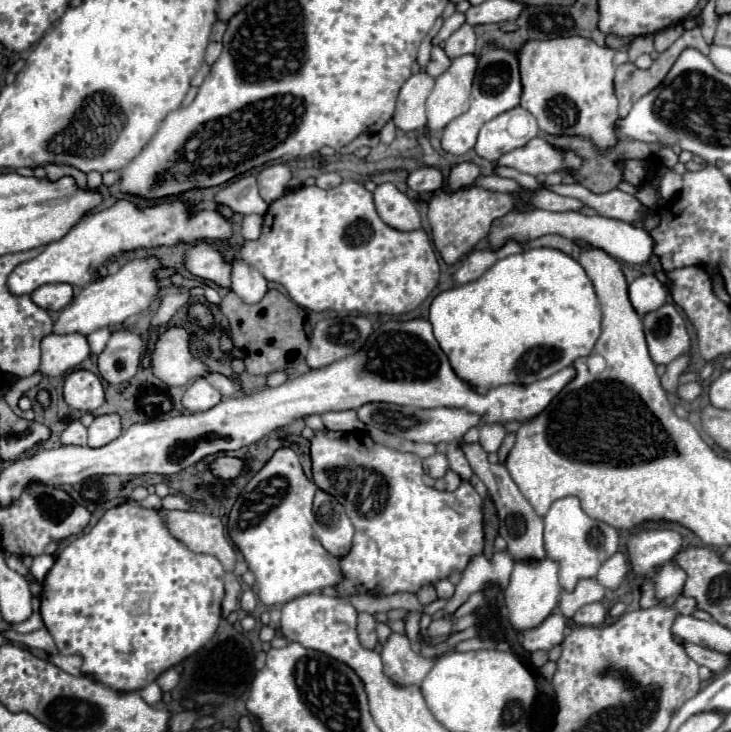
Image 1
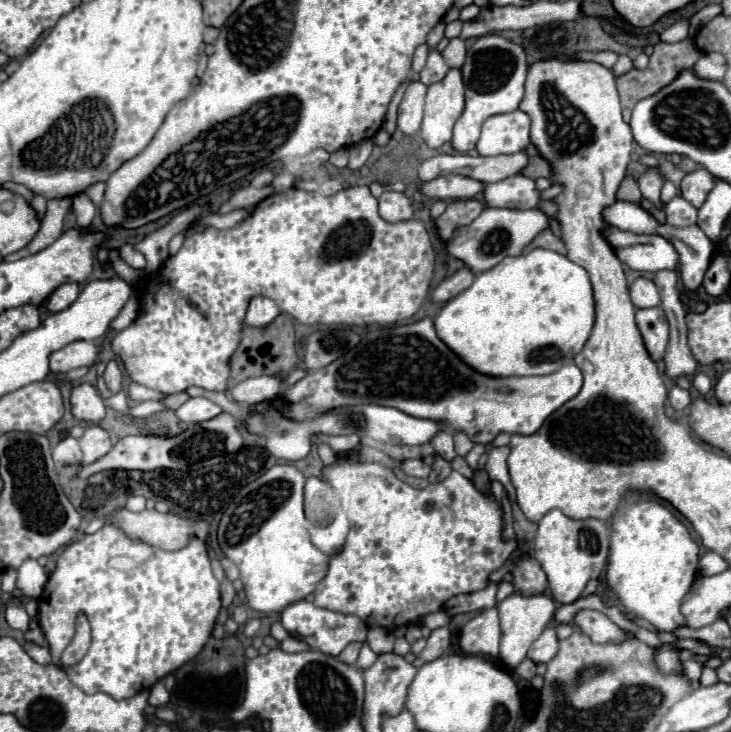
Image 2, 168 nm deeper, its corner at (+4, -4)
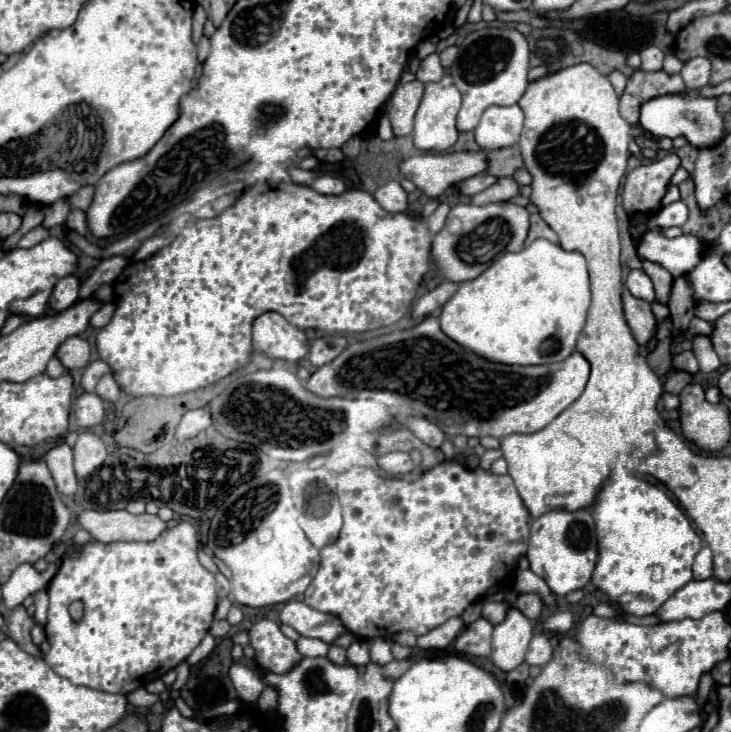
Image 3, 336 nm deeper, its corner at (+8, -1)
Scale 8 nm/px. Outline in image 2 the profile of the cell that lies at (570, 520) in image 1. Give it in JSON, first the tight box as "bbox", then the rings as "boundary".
{"bbox":[535,510,609,604],"boundary":[[[551,510],[539,520],[539,530],[535,536],[535,560],[547,574],[547,582],[555,602],[559,604],[575,602],[581,596],[587,582],[601,576],[607,564],[607,554],[609,532],[603,520],[595,518],[573,520],[559,510]]]}

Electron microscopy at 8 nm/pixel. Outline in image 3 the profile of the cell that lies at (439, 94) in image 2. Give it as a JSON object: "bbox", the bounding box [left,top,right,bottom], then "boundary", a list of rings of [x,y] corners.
{"bbox":[413,73,461,151],"boundary":[[[447,73],[437,83],[425,85],[423,101],[415,115],[415,129],[413,129],[413,143],[419,151],[447,151],[457,141],[457,129],[455,129],[455,117],[461,107],[461,93],[455,89],[455,83],[451,81],[451,75]]]}

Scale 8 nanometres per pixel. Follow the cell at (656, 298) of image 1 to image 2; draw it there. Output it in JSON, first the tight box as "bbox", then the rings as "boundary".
{"bbox":[629,278,659,308],"boundary":[[[637,278],[629,286],[629,292],[631,292],[631,302],[635,304],[635,308],[653,308],[653,306],[659,306],[657,286],[649,278]]]}

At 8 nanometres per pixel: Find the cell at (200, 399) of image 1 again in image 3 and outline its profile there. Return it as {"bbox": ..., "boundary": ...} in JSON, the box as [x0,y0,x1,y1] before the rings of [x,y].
{"bbox":[177,407,211,439],"boundary":[[[207,407],[201,409],[191,409],[181,417],[179,429],[177,429],[177,437],[179,439],[187,439],[193,437],[195,433],[199,433],[201,429],[207,429],[211,425],[211,411]]]}

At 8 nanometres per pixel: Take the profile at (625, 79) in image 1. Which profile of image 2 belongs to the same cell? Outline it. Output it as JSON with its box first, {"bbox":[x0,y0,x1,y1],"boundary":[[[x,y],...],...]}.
{"bbox":[617,38,701,122],"boundary":[[[687,38],[683,42],[677,42],[677,44],[665,44],[665,42],[659,42],[655,46],[655,52],[649,60],[649,66],[645,70],[631,70],[623,76],[617,78],[617,90],[619,90],[619,96],[621,96],[621,104],[623,104],[623,120],[629,122],[631,118],[631,110],[633,106],[643,100],[643,98],[649,98],[653,96],[655,92],[659,92],[661,88],[665,88],[667,84],[671,84],[671,80],[675,80],[675,76],[679,76],[679,72],[691,68],[695,64],[695,60],[701,56],[699,50],[695,50],[695,44]]]}

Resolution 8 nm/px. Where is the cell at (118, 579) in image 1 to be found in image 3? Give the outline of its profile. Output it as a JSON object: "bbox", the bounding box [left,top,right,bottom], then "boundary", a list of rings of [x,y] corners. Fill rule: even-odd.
{"bbox":[45,521,217,695],"boundary":[[[189,521],[165,529],[153,543],[103,545],[93,539],[83,545],[69,545],[61,557],[59,571],[47,587],[49,611],[45,635],[49,641],[49,667],[73,685],[127,695],[153,679],[161,679],[169,669],[185,661],[209,631],[217,605],[215,575],[199,563],[197,545],[197,527]],[[75,599],[85,605],[81,623],[73,623],[67,611]]]}

